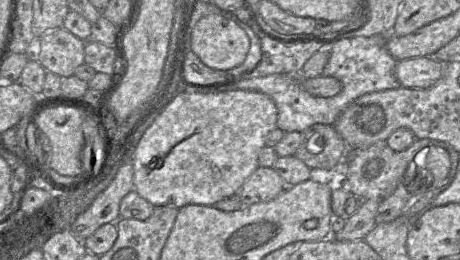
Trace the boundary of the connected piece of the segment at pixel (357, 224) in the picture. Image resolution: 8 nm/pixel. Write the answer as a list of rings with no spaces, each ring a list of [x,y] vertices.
[[[363,200],[357,211],[347,218],[343,229],[334,233],[334,239],[338,241],[364,240],[376,225],[375,217],[381,200]]]

